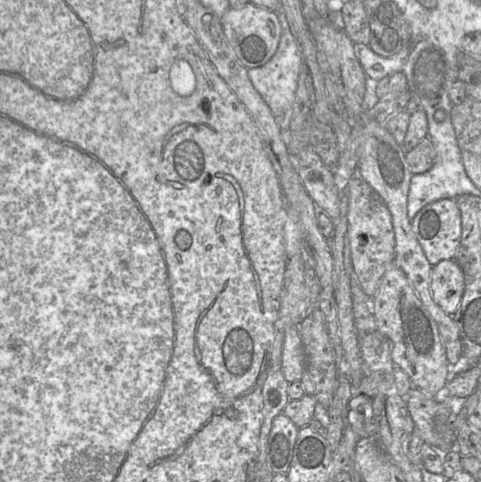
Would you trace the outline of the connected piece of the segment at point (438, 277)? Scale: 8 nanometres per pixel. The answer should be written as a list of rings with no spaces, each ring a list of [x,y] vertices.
[[[455,259],[442,260],[432,266],[430,289],[433,299],[451,317],[461,303],[464,287],[464,274]]]

